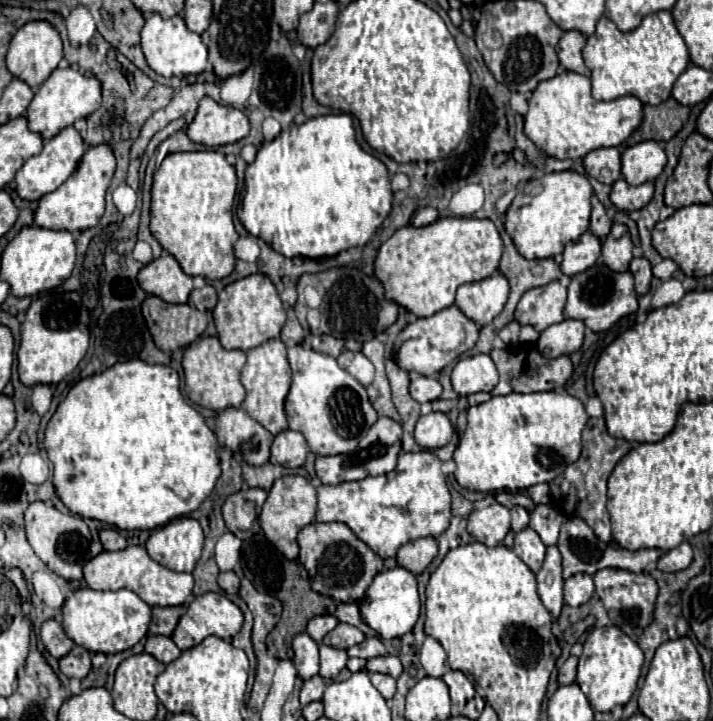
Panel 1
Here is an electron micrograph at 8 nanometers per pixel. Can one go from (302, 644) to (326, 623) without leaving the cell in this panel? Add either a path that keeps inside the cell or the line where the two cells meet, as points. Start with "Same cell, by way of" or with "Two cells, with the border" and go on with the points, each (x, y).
Two cells, with the border (306, 631), (307, 634), (311, 636), (311, 638), (315, 640), (317, 644), (320, 645)

